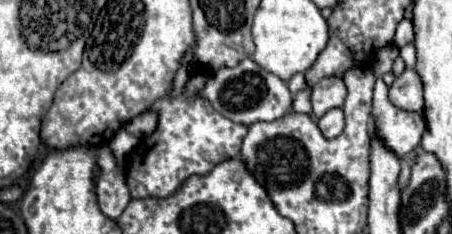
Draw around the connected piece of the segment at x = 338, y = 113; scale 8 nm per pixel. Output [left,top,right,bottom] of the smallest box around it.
[317,109,345,139]

